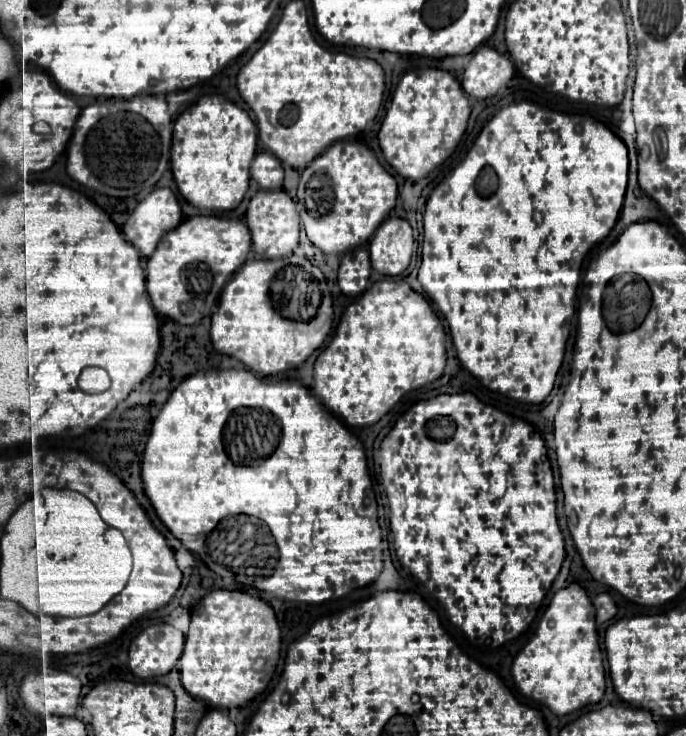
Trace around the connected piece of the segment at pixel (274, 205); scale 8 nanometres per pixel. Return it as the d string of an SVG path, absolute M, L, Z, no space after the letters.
M257 191L255 197L249 201L247 209L247 225L253 237L253 249L265 259L279 259L291 255L299 243L299 211L295 201L285 191Z

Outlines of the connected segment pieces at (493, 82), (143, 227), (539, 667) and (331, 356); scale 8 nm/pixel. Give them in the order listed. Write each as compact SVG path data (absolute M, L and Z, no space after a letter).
M481 47L473 53L467 65L461 85L463 91L477 99L487 99L497 95L497 91L513 77L513 63L491 47Z
M169 187L151 191L129 215L123 225L125 239L139 249L143 257L151 257L161 235L177 227L183 219L181 205Z
M571 583L553 595L539 621L535 637L515 657L511 673L523 695L547 705L555 715L567 715L575 709L597 703L603 697L603 659L597 639L595 607L585 589L577 583Z
M377 281L343 313L331 343L315 361L315 393L347 425L373 425L411 389L433 383L445 369L445 329L429 301L405 281Z

